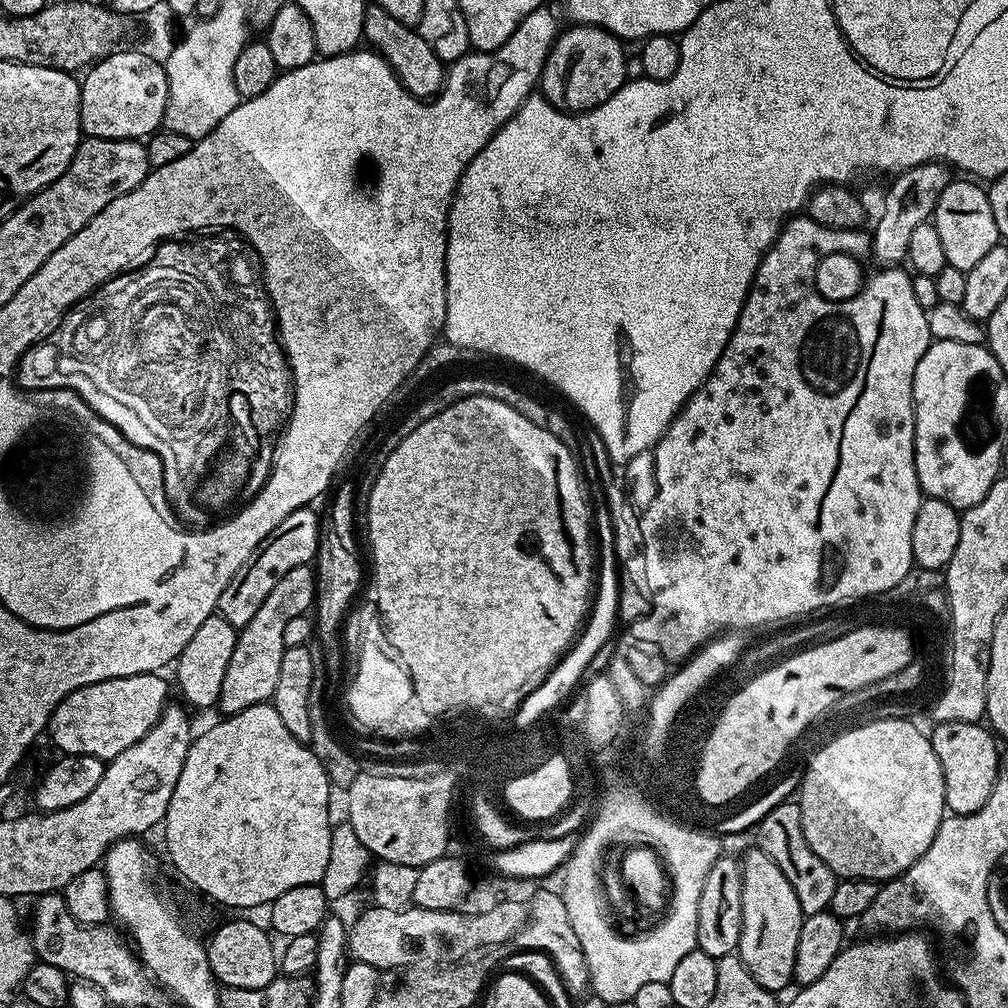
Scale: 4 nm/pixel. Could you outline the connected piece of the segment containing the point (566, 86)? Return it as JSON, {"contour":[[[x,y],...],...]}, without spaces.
{"contour":[[[568,26],[556,37],[548,60],[544,64],[544,75],[540,77],[539,91],[562,112],[575,114],[589,112],[602,106],[606,98],[620,91],[626,83],[624,61],[625,45],[607,28],[595,26]]]}

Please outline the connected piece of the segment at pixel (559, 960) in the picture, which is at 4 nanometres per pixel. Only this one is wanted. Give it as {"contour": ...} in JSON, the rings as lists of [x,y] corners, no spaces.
{"contour":[[[537,891],[526,908],[526,919],[520,933],[514,937],[514,944],[520,948],[533,948],[536,952],[545,952],[550,959],[556,960],[556,972],[561,976],[560,984],[576,998],[587,997],[590,992],[590,970],[586,966],[586,954],[582,954],[582,945],[578,942],[578,934],[574,934],[574,926],[570,926],[569,915],[559,891]]]}

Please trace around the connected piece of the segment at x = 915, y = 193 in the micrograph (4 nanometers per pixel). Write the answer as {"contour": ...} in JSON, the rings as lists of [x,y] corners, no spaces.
{"contour":[[[939,162],[907,168],[893,179],[896,181],[889,186],[884,196],[884,209],[876,224],[876,233],[873,231],[870,236],[870,256],[877,260],[877,265],[896,266],[907,257],[910,233],[917,226],[929,223],[938,202],[938,194],[947,186],[949,179],[949,165]]]}

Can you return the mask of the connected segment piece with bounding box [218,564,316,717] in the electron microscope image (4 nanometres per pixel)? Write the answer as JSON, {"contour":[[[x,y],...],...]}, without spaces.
{"contour":[[[303,564],[294,570],[289,570],[279,580],[278,586],[274,586],[274,590],[270,590],[266,602],[262,602],[262,606],[258,606],[258,614],[254,614],[254,618],[250,618],[250,622],[246,622],[246,626],[239,629],[234,646],[234,655],[230,657],[230,666],[226,666],[226,674],[222,678],[222,694],[218,708],[219,711],[224,711],[225,717],[238,714],[255,704],[267,704],[271,701],[274,686],[278,686],[278,670],[282,667],[282,654],[286,647],[284,635],[288,632],[288,623],[295,616],[302,615],[307,608],[309,611],[313,607],[315,598],[316,573],[309,565]]]}

